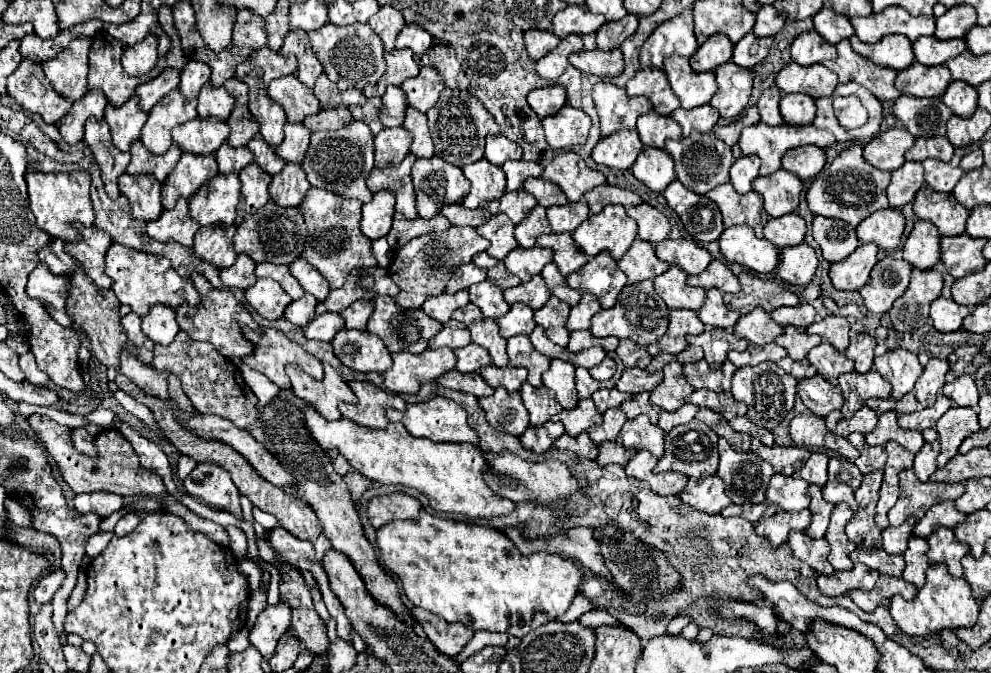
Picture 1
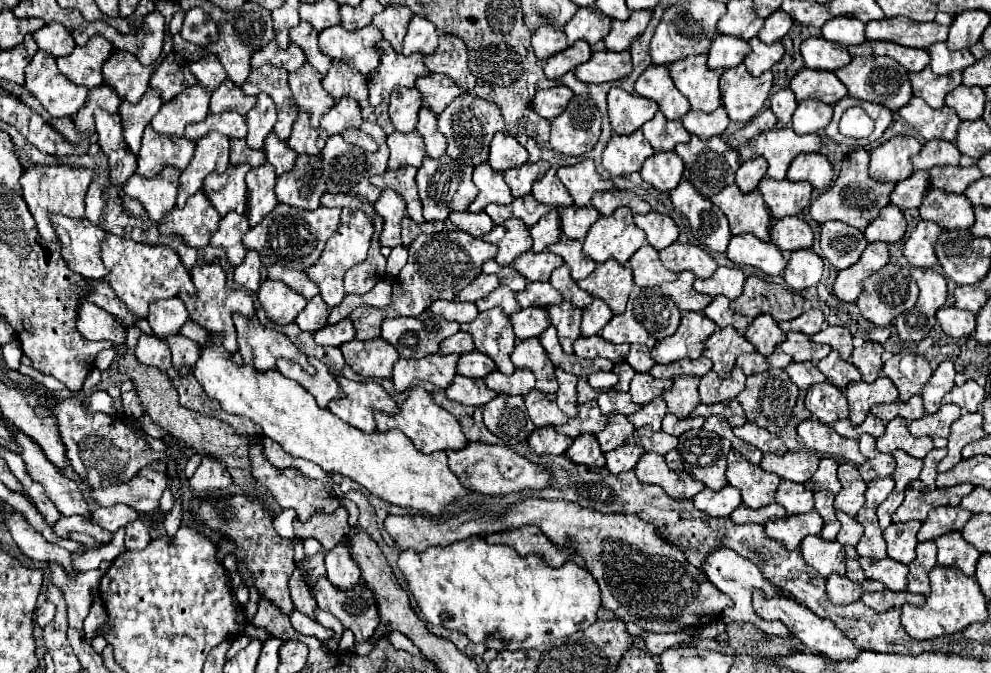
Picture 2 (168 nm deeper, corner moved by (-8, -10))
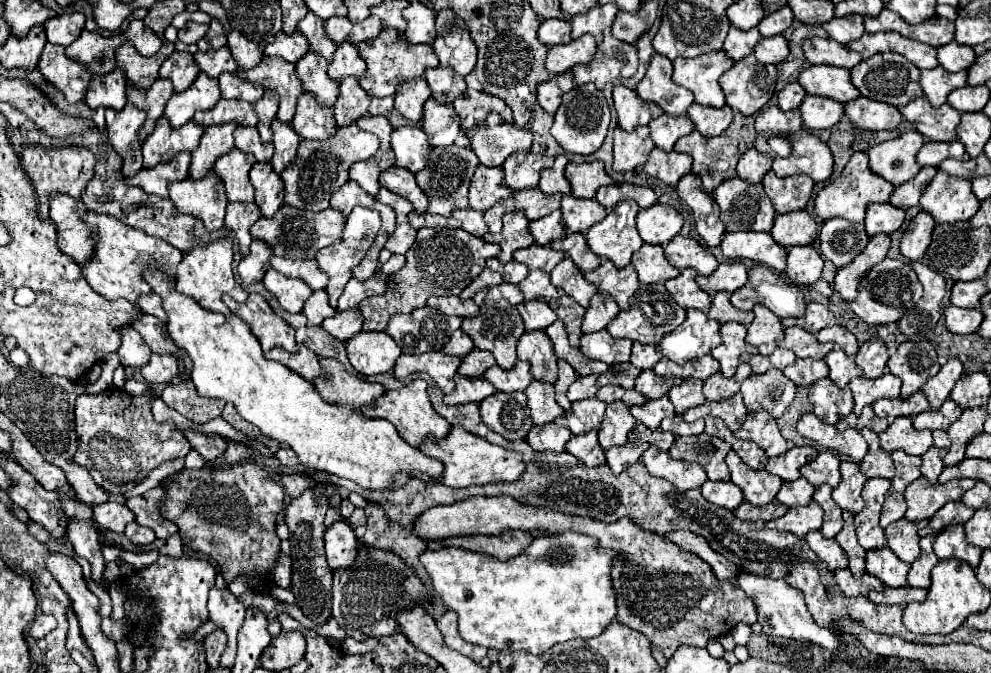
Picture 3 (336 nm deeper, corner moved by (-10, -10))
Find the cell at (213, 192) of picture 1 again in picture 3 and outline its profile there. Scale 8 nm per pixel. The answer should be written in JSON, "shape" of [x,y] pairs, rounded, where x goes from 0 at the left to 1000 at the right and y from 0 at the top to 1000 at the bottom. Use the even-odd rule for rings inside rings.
{"shape":[[[234,220],[226,235],[220,235],[216,244],[218,259],[226,267],[230,300],[254,300],[256,276],[250,267],[250,256],[258,235],[250,226]]]}

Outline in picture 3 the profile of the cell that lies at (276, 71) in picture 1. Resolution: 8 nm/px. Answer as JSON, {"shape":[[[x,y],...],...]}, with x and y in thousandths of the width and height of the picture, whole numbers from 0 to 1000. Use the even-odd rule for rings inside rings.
{"shape":[[[299,45],[297,51],[289,51],[289,48],[281,48],[276,62],[268,68],[268,83],[283,83],[289,92],[301,92],[309,77],[313,74],[311,59]]]}

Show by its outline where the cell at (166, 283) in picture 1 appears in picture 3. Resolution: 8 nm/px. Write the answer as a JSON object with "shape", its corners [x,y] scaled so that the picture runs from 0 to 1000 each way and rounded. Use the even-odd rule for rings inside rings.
{"shape":[[[87,315],[87,318],[83,318],[83,324],[89,336],[93,336],[93,342],[97,342],[91,348],[95,357],[95,366],[97,366],[97,377],[91,383],[91,389],[87,389],[83,395],[83,407],[89,416],[89,422],[105,443],[109,443],[109,446],[127,443],[129,449],[135,452],[141,437],[153,434],[153,428],[143,413],[143,404],[149,398],[165,401],[168,407],[178,413],[178,395],[184,386],[184,374],[180,368],[172,366],[163,354],[149,351],[143,342],[131,339],[111,318]]]}

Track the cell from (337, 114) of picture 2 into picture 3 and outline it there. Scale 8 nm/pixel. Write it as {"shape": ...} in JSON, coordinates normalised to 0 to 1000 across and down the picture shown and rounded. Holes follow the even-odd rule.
{"shape":[[[355,113],[343,119],[343,143],[337,155],[337,172],[341,187],[351,187],[353,181],[359,181],[371,166],[373,143],[363,128],[363,122]]]}

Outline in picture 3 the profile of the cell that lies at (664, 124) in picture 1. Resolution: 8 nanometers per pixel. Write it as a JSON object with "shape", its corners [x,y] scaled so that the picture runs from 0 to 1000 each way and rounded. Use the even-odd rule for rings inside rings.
{"shape":[[[674,169],[664,172],[654,187],[658,196],[656,202],[658,202],[660,214],[664,220],[668,220],[670,226],[676,226],[684,205],[688,205],[700,193],[700,181],[694,172],[674,172]]]}

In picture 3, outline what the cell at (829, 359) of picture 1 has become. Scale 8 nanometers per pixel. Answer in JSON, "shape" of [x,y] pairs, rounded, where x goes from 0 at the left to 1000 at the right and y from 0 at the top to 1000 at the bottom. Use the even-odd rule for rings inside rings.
{"shape":[[[840,520],[834,529],[834,538],[838,544],[838,565],[846,574],[846,577],[854,577],[854,571],[860,562],[870,559],[870,550],[864,544],[862,532],[854,529],[850,520]]]}

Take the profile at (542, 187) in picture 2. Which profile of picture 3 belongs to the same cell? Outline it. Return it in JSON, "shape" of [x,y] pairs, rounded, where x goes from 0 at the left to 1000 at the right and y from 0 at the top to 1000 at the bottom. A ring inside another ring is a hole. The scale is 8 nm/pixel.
{"shape":[[[567,229],[567,232],[559,235],[559,247],[557,250],[551,250],[547,256],[543,279],[549,288],[575,288],[575,270],[569,262],[571,244],[573,244],[573,235]]]}

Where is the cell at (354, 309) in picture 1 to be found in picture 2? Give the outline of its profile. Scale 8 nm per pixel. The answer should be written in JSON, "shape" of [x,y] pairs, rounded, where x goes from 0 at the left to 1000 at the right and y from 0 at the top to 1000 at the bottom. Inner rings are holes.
{"shape":[[[466,342],[422,351],[412,368],[412,392],[406,398],[404,413],[398,410],[396,416],[396,452],[390,458],[363,455],[353,467],[353,475],[359,487],[359,502],[381,502],[385,475],[398,470],[424,470],[438,446],[458,446],[462,434],[486,404],[486,392],[492,383],[501,383],[501,371],[503,368],[498,363],[490,363],[488,357],[478,354]]]}

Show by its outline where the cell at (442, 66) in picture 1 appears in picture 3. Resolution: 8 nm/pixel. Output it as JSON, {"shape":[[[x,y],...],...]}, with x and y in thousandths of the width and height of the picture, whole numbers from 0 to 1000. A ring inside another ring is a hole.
{"shape":[[[456,15],[440,21],[440,59],[436,62],[444,98],[454,98],[464,113],[470,113],[480,98],[480,65],[476,62],[472,36]]]}

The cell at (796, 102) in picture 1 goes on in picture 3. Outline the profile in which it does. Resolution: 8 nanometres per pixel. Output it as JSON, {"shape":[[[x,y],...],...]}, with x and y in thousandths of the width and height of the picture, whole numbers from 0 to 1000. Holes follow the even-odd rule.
{"shape":[[[815,140],[807,158],[807,166],[809,166],[809,178],[813,190],[829,193],[829,190],[840,190],[850,178],[852,155],[834,143]]]}

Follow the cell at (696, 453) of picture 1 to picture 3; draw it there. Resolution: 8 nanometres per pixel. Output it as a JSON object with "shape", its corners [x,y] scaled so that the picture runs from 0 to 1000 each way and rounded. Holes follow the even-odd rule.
{"shape":[[[706,645],[706,648],[686,648],[680,654],[676,666],[676,678],[682,684],[692,686],[704,686],[716,713],[737,713],[735,692],[731,686],[731,678],[737,672],[737,663],[733,657],[727,657],[727,651]]]}

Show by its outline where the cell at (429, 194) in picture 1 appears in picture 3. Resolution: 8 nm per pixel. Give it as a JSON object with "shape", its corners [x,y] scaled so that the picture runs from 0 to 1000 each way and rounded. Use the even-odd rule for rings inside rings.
{"shape":[[[464,199],[456,217],[436,220],[428,253],[424,253],[420,259],[422,276],[428,282],[428,288],[434,297],[432,315],[444,318],[444,321],[454,321],[456,312],[460,312],[460,309],[472,309],[472,276],[474,276],[480,247],[482,247],[482,235],[476,226],[474,208],[468,199]]]}

